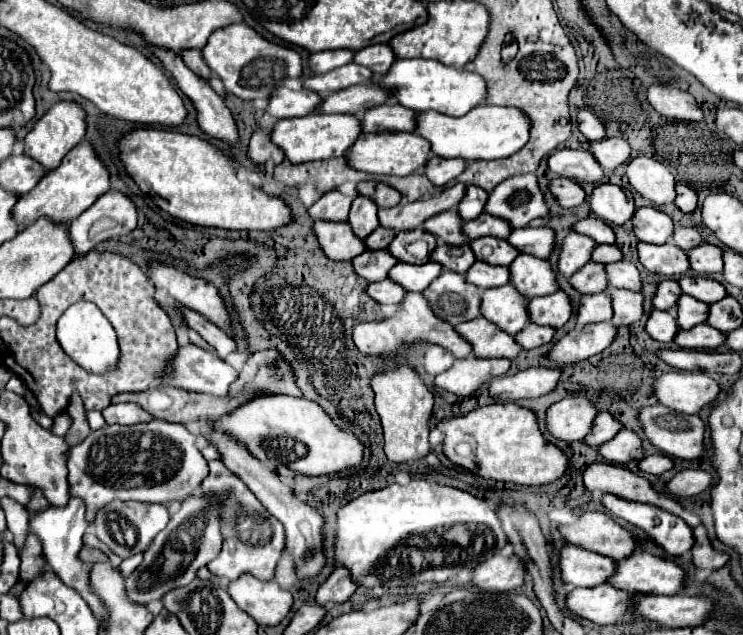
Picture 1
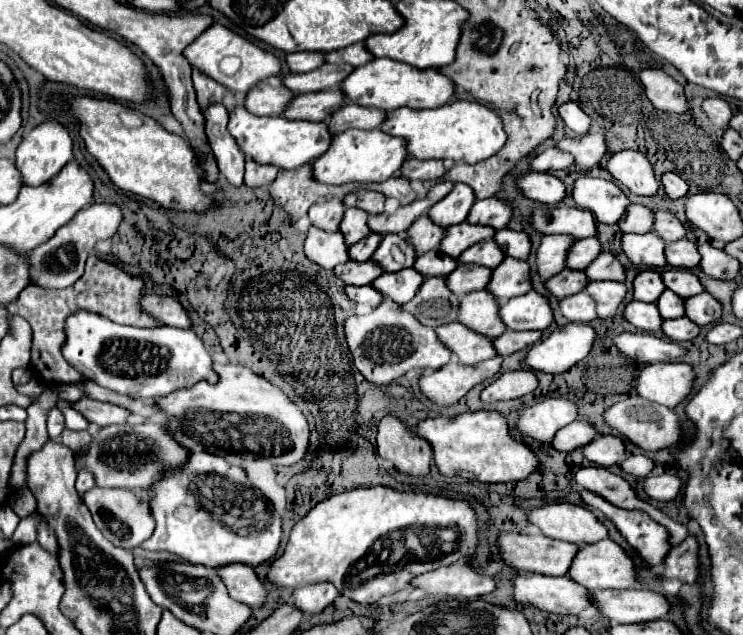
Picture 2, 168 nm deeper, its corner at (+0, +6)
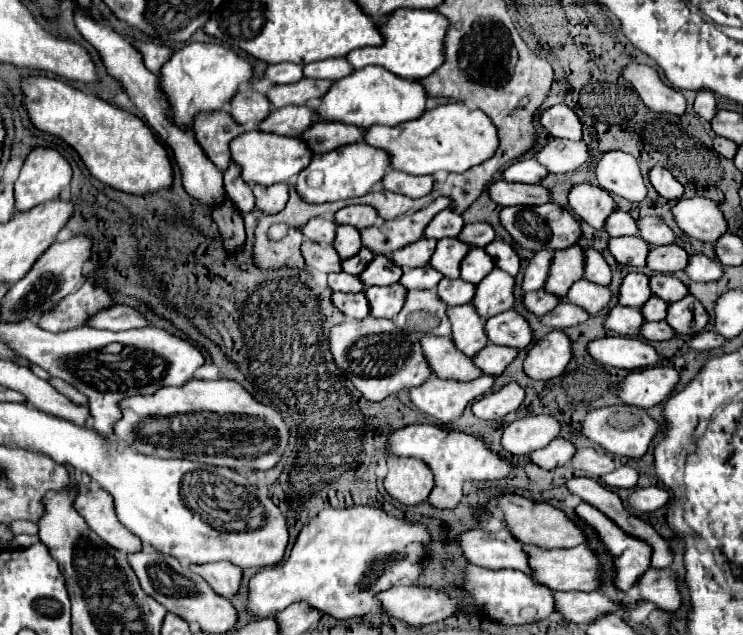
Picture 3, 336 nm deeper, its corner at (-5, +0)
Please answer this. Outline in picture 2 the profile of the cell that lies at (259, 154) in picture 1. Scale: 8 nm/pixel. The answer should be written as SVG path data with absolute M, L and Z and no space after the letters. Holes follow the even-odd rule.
M247 159L247 163L245 163L245 185L251 187L251 189L267 187L269 183L275 181L277 171L279 171L277 167L261 165L261 163L255 163L255 161Z

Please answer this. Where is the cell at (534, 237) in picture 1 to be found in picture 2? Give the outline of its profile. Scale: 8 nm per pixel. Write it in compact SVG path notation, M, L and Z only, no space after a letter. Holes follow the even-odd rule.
M501 229L495 233L495 243L499 243L499 247L503 249L503 253L507 257L513 257L513 259L527 259L529 257L531 241L523 231Z

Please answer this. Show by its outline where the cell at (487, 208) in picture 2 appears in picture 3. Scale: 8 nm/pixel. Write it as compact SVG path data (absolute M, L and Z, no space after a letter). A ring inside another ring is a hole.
M478 221L478 223L464 225L464 229L462 229L462 233L458 237L462 241L474 245L474 247L486 247L490 241L494 241L496 231L488 221Z

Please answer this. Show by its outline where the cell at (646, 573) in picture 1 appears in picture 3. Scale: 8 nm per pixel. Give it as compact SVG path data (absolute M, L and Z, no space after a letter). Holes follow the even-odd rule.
M526 545L530 555L530 565L534 569L532 577L548 585L554 591L598 591L602 587L602 563L590 545L578 545L572 549L536 549Z

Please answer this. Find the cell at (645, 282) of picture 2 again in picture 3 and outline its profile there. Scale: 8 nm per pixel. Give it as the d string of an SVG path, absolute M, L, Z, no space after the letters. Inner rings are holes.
M628 273L620 287L620 305L642 307L652 297L650 279L644 273Z

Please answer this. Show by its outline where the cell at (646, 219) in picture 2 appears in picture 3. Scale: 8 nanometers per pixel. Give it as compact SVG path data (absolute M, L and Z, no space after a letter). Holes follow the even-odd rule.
M616 211L616 213L612 213L612 217L608 217L606 231L610 233L610 237L636 235L636 233L638 233L638 221L636 221L630 213Z

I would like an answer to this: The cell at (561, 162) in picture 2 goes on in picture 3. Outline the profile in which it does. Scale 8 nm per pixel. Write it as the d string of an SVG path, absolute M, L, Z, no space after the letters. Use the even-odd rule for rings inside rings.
M524 159L510 165L502 177L514 183L540 183L546 175L548 175L548 169L544 169L542 163L538 163L536 159Z

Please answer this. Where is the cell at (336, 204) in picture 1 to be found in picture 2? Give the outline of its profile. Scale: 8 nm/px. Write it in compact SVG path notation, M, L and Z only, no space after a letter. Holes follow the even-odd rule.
M329 199L327 203L317 203L309 209L309 219L313 227L319 227L323 231L337 231L339 223L343 219L345 205L341 199Z

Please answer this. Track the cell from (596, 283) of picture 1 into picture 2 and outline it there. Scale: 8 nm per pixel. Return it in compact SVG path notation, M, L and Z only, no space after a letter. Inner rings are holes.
M563 269L561 273L557 273L555 277L545 281L545 287L549 289L551 295L555 295L557 299L575 295L579 291L583 291L587 283L587 277L583 271L571 271L571 269Z

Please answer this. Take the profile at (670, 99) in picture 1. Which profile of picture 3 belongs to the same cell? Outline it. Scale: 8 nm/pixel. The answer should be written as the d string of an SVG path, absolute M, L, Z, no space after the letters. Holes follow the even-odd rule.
M630 63L622 75L632 83L634 91L652 111L666 111L672 115L682 115L686 111L686 97L674 87L666 85L654 67Z

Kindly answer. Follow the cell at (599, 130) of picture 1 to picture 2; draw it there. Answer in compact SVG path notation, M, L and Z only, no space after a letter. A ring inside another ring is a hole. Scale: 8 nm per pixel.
M573 101L563 103L563 105L559 105L557 113L559 113L559 117L561 117L561 121L565 123L567 129L575 131L577 135L585 135L587 133L591 119L577 103L573 103Z

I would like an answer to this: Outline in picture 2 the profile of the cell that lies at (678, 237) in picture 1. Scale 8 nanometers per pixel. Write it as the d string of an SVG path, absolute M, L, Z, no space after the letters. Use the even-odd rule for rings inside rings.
M657 211L655 213L655 223L653 223L653 233L657 233L659 237L673 237L673 235L683 235L685 237L685 227L681 225L681 221L669 213L669 211Z

